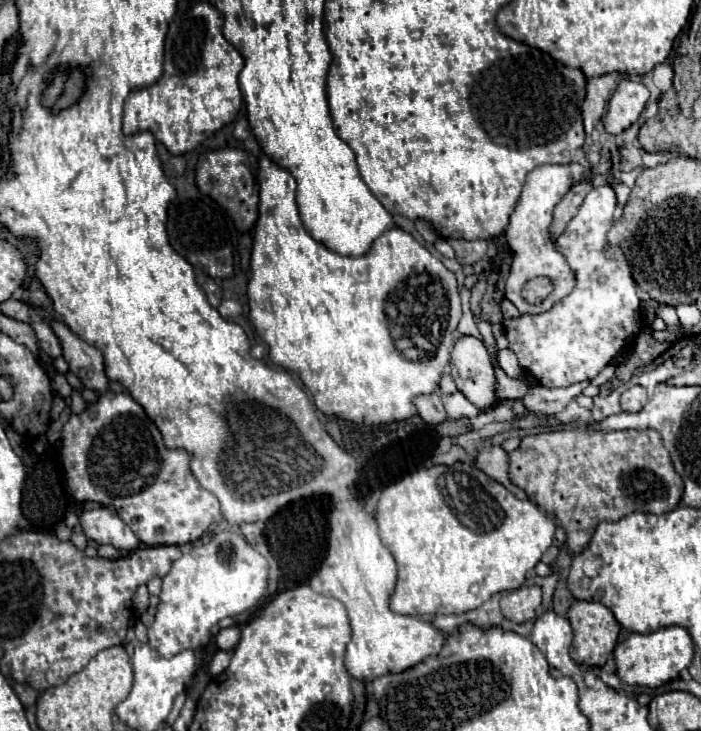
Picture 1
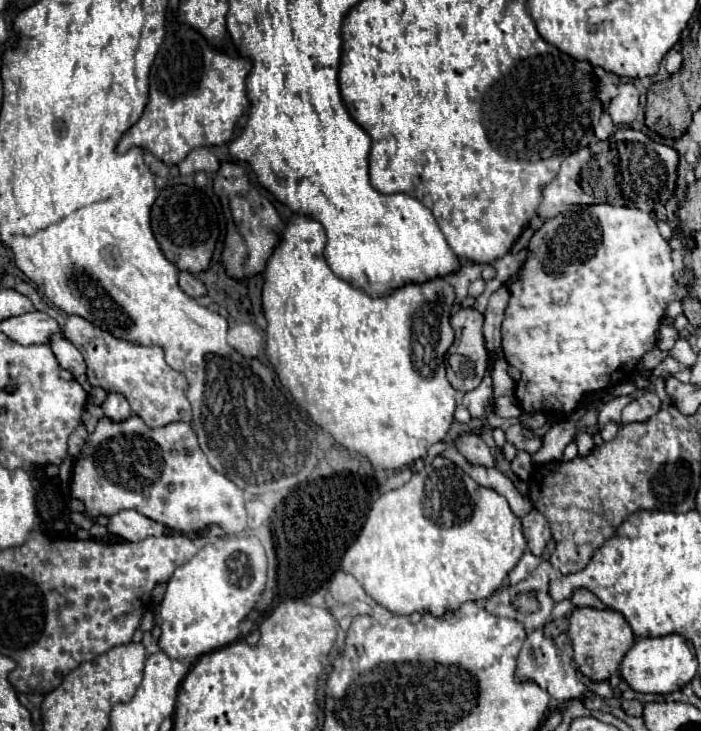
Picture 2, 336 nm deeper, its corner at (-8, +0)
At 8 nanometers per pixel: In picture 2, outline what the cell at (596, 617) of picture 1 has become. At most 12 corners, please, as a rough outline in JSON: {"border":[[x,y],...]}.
{"border":[[576,607],[568,637],[578,669],[606,681],[634,645],[614,609]]}

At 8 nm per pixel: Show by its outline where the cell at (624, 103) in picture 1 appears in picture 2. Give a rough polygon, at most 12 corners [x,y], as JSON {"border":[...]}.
{"border":[[632,83],[618,87],[608,113],[616,125],[630,125],[640,109]]}

